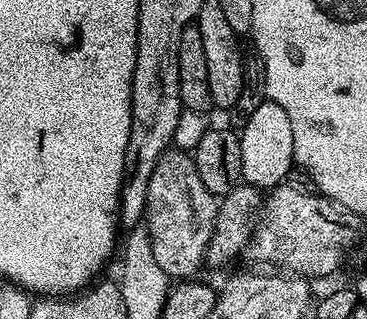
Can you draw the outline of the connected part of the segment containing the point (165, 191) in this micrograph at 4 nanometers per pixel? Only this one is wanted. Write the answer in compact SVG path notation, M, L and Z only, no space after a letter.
M171 148L158 157L152 180L148 180L148 200L144 225L151 236L153 255L170 280L190 280L202 266L202 257L211 249L210 237L214 234L214 221L218 215L219 199L200 180L193 157L187 151Z

